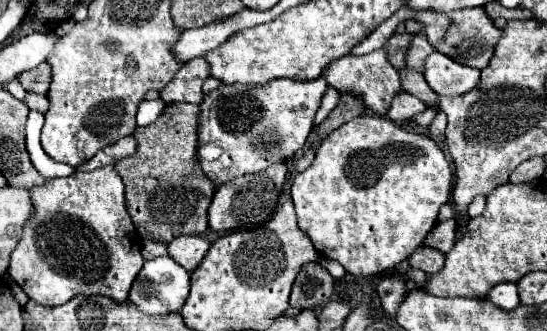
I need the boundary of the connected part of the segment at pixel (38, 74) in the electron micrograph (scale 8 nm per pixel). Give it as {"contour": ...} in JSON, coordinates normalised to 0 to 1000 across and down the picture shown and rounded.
{"contour":[[[79,187],[75,199],[49,211],[42,224],[35,224],[35,248],[49,278],[60,284],[75,284],[82,290],[90,272],[90,242],[93,242],[93,205],[86,199],[86,187]]]}

